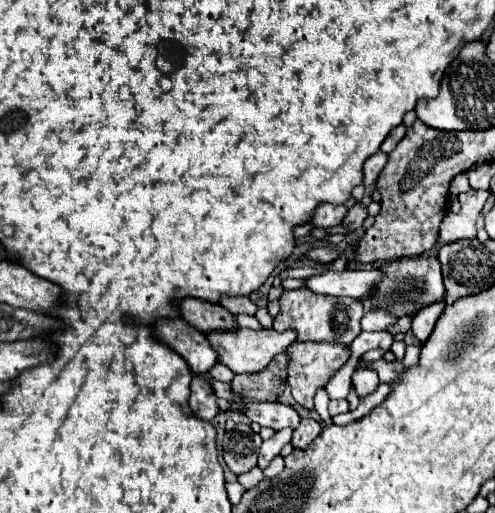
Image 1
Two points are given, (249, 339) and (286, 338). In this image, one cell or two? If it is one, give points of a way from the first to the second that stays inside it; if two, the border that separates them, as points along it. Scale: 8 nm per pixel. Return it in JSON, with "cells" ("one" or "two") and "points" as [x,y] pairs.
{"cells":"one","points":[[268,340]]}

